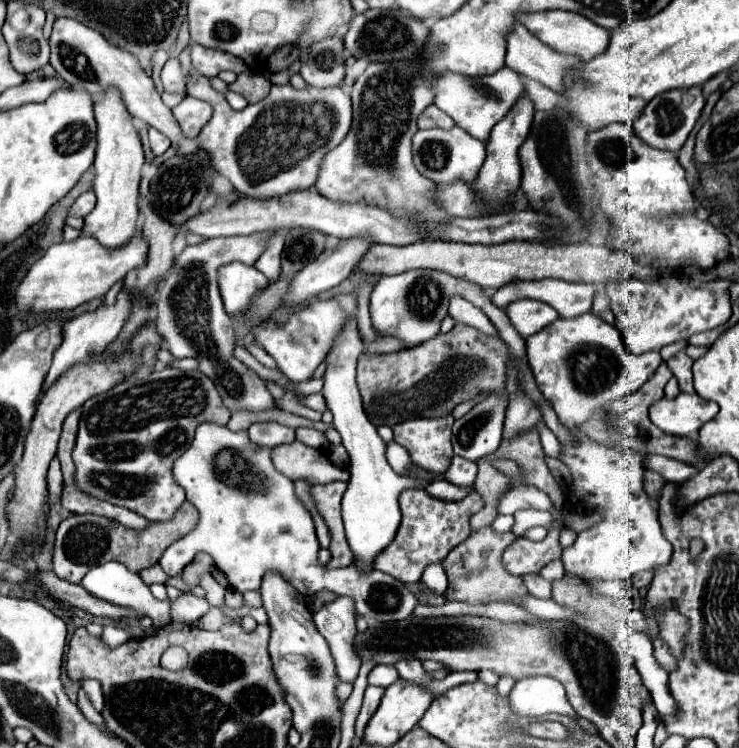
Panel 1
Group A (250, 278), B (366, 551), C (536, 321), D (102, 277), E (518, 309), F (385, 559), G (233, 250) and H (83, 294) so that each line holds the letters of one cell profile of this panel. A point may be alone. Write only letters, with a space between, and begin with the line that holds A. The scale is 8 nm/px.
A
B
C E
D H
F
G

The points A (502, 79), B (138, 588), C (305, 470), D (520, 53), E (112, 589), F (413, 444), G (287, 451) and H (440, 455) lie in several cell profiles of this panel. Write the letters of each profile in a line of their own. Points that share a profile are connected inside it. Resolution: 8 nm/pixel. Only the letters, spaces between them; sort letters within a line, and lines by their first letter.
A
B E
C G
D
F H

